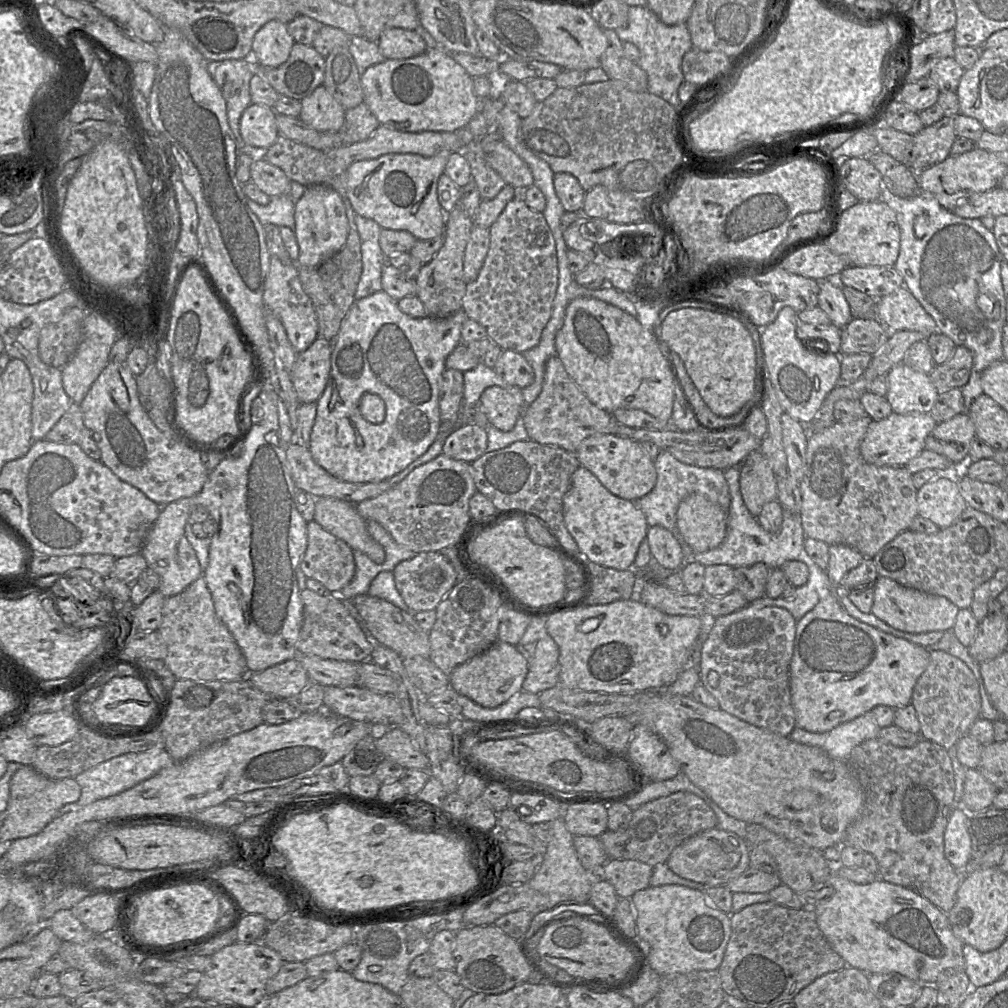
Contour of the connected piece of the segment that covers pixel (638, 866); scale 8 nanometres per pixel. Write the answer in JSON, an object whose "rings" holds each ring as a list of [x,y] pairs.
{"rings":[[[609,859],[604,870],[618,897],[628,898],[650,886],[653,867],[638,860]]]}

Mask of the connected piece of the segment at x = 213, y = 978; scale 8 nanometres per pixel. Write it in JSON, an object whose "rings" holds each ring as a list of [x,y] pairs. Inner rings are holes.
{"rings":[[[235,942],[211,956],[211,967],[202,973],[195,992],[206,998],[233,1002],[247,1006],[263,1006],[266,1001],[266,984],[285,961],[275,950],[262,942]]]}

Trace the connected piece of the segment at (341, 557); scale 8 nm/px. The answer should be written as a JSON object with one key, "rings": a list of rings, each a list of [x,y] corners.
{"rings":[[[316,521],[307,523],[307,548],[299,569],[307,578],[321,582],[329,592],[339,593],[355,574],[353,549]]]}

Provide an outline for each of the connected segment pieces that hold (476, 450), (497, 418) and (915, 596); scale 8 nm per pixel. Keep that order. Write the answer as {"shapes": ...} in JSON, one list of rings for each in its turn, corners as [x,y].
{"shapes":[[[[467,423],[457,426],[447,436],[442,454],[471,463],[487,452],[487,443],[487,430],[476,423]]],[[[491,386],[483,391],[479,408],[485,415],[489,426],[502,432],[511,431],[521,416],[521,407],[513,395],[499,386]]],[[[879,576],[873,590],[872,614],[891,627],[904,632],[918,634],[951,630],[960,610],[943,596],[927,594],[923,591],[905,587],[887,577]]]]}

